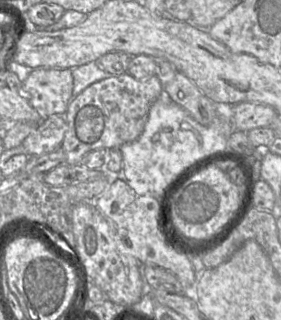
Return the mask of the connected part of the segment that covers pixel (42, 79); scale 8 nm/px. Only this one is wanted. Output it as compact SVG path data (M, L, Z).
M33 69L22 82L22 96L41 117L64 115L73 98L71 69Z

